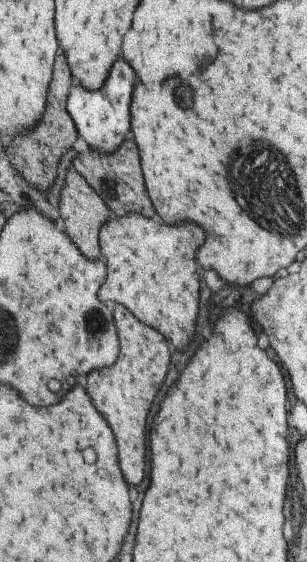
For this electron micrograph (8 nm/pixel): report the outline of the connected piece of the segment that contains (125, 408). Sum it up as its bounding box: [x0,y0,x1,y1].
[85,305,169,487]

